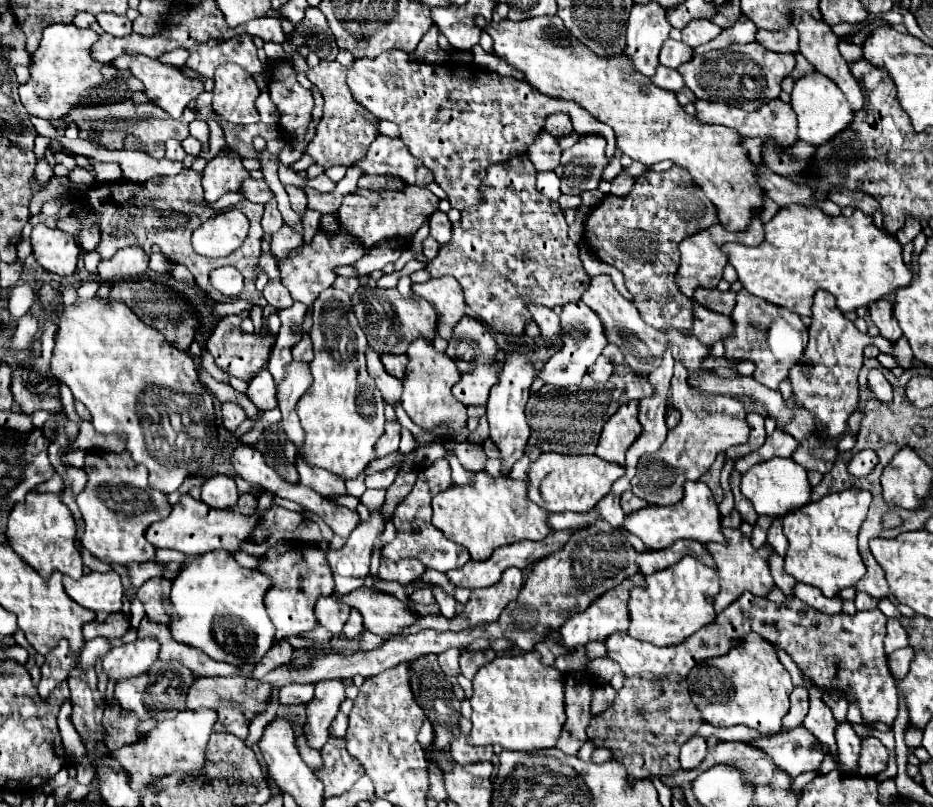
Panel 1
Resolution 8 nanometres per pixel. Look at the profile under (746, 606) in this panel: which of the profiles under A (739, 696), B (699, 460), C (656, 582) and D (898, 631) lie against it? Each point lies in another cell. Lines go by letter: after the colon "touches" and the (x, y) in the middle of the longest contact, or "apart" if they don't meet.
A: touches (732, 646)
B: apart
C: touches (670, 644)
D: touches (884, 638)

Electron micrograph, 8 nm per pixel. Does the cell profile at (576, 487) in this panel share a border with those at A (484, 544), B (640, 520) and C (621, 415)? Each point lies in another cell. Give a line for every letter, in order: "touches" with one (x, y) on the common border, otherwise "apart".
A: touches (532, 500)
B: apart
C: touches (608, 460)

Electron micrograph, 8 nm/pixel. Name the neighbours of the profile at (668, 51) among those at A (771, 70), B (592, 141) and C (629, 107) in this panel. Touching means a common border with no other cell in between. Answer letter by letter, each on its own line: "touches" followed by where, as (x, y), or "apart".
A: touches (684, 62)
B: apart
C: apart

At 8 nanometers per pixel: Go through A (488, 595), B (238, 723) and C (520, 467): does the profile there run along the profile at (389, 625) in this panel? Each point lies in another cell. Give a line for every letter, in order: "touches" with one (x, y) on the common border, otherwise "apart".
A: touches (411, 624)
B: apart
C: apart

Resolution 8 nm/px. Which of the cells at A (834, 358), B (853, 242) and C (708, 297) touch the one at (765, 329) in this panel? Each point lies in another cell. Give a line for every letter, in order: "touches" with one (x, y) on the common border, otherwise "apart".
A: touches (802, 354)
B: touches (770, 302)
C: touches (734, 305)

